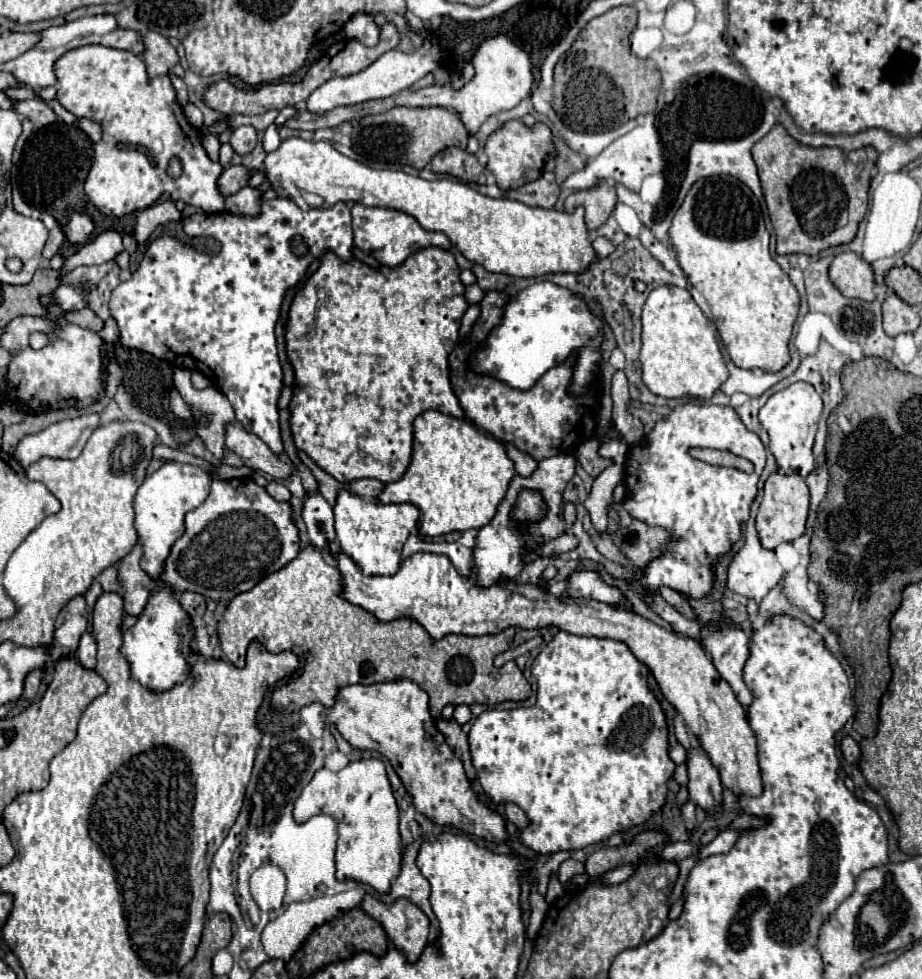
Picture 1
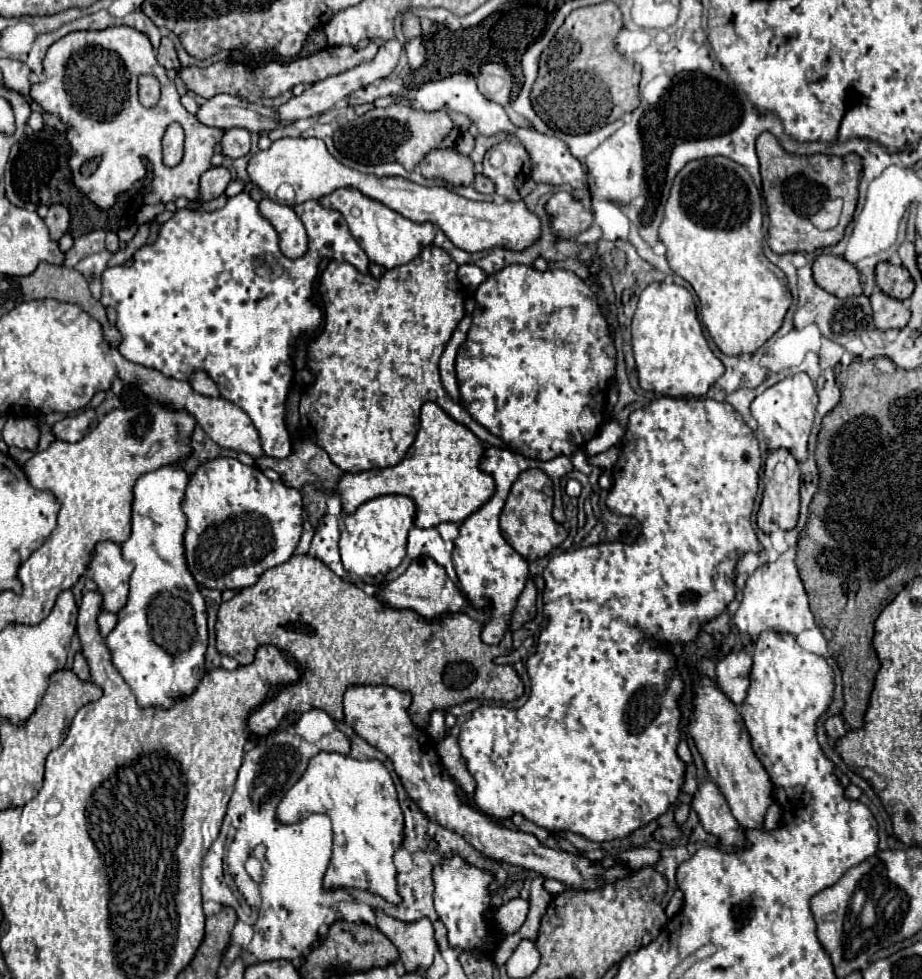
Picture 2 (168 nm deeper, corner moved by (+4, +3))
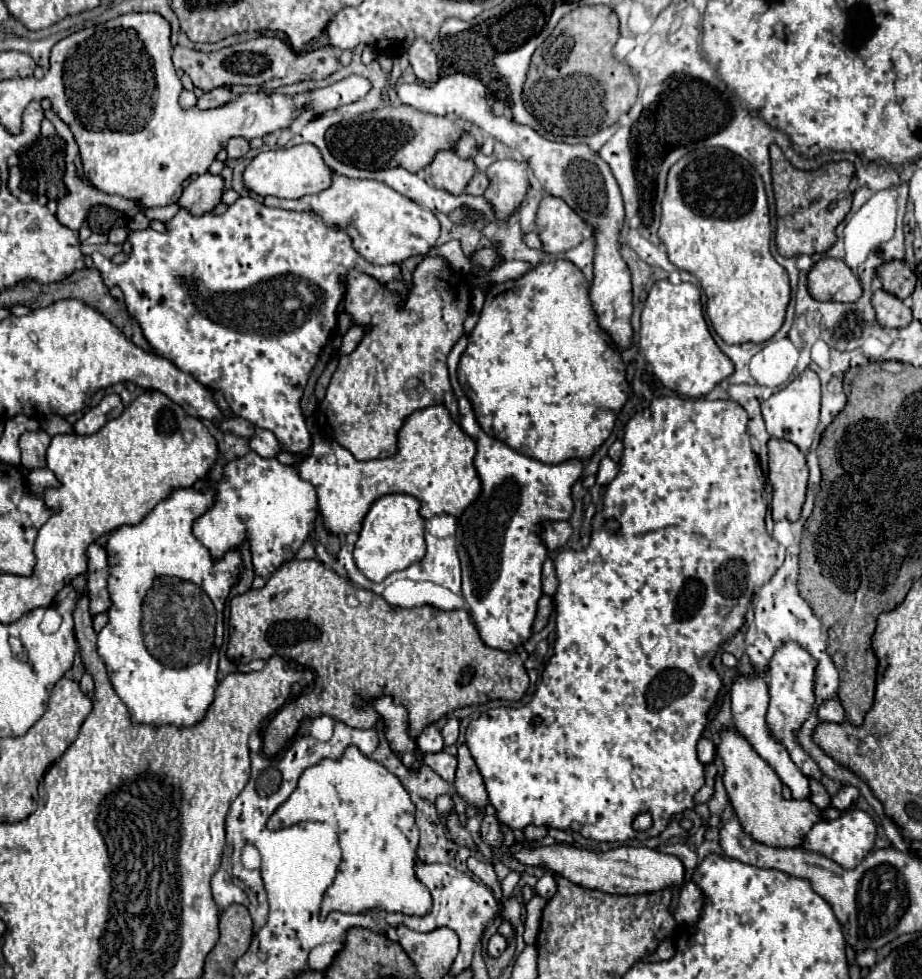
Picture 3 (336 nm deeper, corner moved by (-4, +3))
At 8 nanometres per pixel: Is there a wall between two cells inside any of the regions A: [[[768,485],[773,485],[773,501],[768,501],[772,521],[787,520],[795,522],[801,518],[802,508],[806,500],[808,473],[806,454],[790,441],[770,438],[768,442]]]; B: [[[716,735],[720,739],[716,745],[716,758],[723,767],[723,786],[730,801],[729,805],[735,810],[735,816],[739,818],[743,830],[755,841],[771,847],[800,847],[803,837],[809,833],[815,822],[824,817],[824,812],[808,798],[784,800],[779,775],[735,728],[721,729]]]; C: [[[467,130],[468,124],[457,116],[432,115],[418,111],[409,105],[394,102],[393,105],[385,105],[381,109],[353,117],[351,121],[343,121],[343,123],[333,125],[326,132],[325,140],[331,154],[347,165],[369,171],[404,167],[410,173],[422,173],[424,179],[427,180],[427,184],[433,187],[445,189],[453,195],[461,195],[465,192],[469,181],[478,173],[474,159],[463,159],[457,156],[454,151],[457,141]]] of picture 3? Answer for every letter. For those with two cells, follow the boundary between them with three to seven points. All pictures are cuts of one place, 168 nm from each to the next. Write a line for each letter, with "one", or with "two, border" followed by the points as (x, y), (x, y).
A: one
B: one
C: two, border (453, 150), (439, 150), (422, 172)

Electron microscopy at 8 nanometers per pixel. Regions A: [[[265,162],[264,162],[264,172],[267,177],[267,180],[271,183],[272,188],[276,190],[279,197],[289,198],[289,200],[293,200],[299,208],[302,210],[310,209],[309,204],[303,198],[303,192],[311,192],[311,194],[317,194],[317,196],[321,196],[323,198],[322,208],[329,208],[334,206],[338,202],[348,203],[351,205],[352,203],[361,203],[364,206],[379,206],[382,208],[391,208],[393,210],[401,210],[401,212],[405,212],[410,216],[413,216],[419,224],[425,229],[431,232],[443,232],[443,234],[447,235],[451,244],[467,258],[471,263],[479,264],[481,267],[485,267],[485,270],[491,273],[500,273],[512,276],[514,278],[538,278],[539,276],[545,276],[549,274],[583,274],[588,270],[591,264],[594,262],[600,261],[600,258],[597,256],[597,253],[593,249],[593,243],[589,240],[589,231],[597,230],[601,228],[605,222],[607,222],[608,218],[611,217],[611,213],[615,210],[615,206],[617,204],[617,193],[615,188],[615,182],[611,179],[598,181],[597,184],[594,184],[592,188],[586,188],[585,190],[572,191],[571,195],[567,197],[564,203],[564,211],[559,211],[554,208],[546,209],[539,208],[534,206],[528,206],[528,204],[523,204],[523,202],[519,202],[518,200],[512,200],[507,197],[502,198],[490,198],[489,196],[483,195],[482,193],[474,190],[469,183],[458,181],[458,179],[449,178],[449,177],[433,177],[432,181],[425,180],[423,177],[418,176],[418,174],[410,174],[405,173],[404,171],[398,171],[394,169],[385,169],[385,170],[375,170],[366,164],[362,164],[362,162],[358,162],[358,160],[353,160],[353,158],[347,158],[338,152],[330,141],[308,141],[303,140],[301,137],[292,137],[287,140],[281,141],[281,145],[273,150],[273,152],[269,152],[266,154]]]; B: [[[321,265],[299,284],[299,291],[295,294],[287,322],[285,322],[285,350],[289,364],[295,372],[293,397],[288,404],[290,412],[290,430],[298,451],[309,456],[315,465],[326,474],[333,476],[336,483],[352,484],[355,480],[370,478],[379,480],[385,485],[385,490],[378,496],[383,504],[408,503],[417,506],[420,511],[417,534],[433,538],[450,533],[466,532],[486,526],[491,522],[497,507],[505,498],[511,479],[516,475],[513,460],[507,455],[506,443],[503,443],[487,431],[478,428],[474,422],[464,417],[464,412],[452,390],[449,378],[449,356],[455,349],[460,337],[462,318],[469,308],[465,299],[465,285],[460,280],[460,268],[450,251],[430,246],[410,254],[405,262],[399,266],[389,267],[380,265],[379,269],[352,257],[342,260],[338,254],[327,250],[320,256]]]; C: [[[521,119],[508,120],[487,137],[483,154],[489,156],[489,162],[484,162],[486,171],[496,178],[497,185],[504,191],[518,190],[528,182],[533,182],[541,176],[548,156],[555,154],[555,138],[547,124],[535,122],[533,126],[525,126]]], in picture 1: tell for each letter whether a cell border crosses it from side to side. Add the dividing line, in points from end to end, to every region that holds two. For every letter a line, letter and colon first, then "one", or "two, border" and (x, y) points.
A: two, border (564, 211), (570, 212), (580, 205), (584, 209), (584, 223), (590, 230)
B: two, border (463, 417), (435, 409), (419, 413), (412, 422), (408, 466), (398, 479), (385, 485)
C: one

